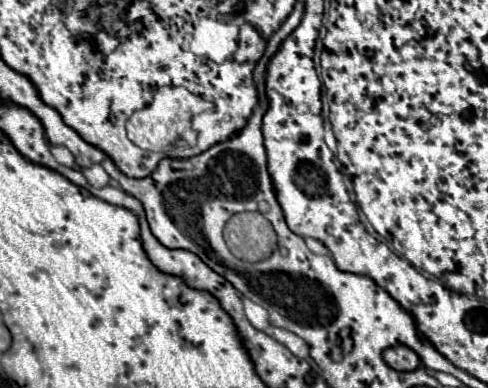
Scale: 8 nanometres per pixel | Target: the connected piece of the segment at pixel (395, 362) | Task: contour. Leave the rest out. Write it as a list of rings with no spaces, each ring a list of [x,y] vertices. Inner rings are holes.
[[[393,346],[383,352],[383,360],[393,368],[401,372],[411,372],[417,370],[421,364],[421,358],[407,346]]]

